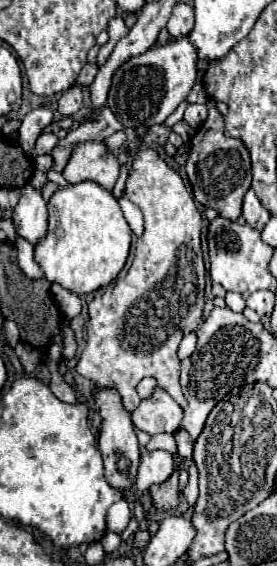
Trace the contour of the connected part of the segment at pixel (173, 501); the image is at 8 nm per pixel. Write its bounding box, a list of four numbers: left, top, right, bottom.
[151,470,179,512]

